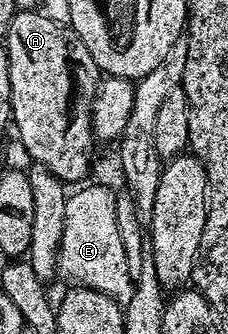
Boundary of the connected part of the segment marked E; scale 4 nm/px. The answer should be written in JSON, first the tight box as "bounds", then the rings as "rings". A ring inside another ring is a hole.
{"bounds":[58,186,135,308],"rings":[[[85,186],[66,199],[58,274],[71,278],[71,283],[104,292],[124,308],[132,300],[135,281],[128,274],[128,259],[117,227],[116,194],[106,186]]]}

